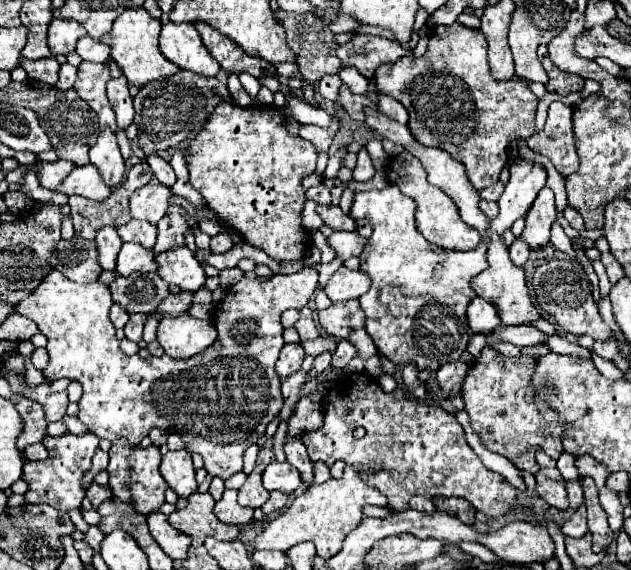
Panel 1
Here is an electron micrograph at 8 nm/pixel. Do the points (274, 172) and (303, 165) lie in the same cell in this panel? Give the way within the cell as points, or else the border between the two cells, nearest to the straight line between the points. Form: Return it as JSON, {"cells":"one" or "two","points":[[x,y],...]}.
{"cells":"one","points":[[300,162]]}

